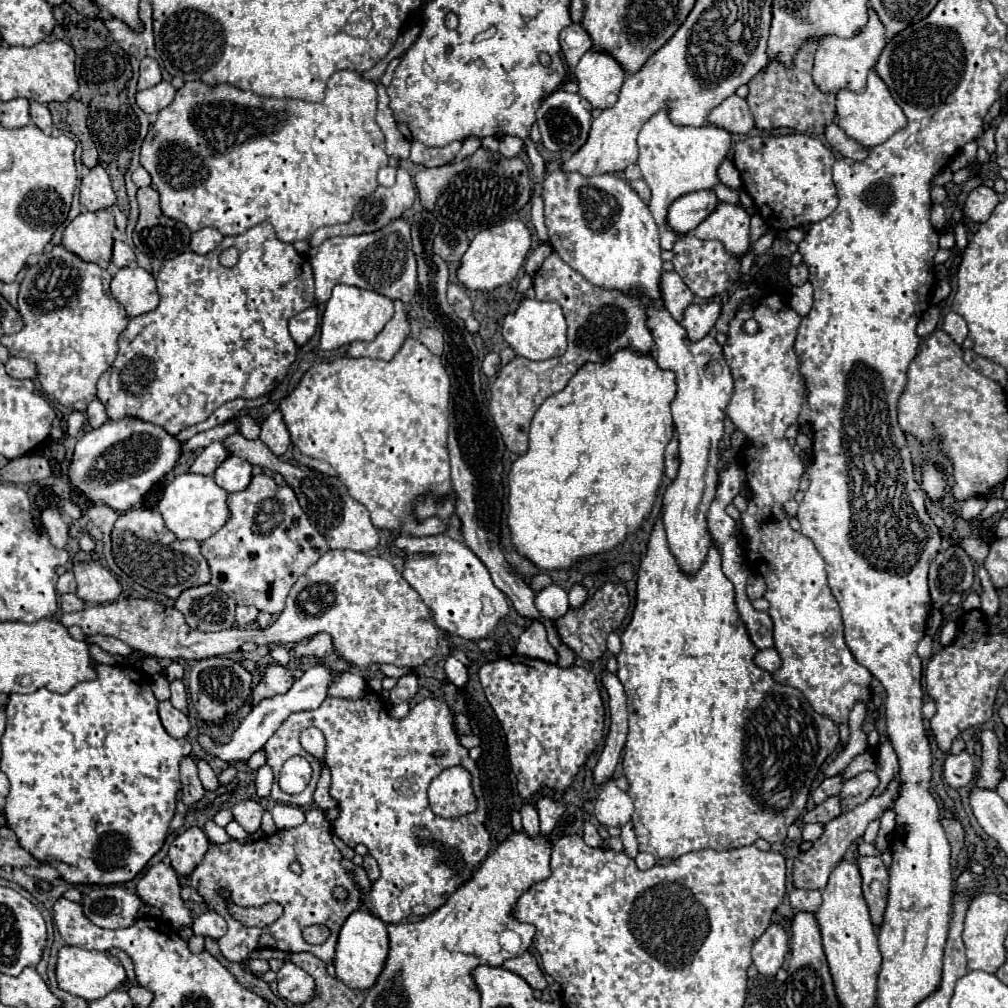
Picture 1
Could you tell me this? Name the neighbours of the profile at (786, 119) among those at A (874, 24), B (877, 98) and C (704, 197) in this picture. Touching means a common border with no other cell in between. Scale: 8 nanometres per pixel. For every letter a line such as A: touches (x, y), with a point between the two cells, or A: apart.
A: touches (812, 73)
B: touches (834, 105)
C: apart

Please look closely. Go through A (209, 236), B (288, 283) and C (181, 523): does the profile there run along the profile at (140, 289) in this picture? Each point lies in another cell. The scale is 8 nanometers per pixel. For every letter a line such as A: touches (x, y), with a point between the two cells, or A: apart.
A: apart
B: touches (157, 304)
C: apart

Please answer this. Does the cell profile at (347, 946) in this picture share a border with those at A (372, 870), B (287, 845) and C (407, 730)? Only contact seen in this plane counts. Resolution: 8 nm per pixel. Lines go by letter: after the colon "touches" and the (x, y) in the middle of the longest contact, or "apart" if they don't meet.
A: apart
B: touches (339, 930)
C: touches (375, 915)

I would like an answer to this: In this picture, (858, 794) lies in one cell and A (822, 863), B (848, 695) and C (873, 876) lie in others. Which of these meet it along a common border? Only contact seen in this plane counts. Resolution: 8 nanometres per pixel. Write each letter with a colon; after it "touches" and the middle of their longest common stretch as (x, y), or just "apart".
A: touches (858, 803)
B: apart
C: apart

